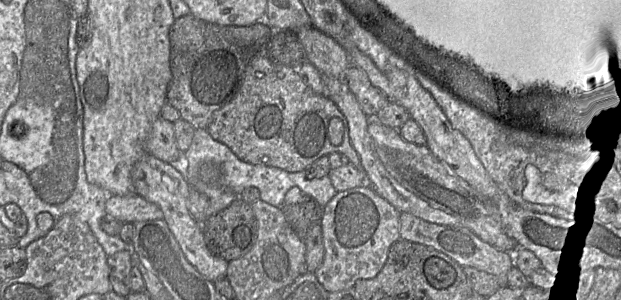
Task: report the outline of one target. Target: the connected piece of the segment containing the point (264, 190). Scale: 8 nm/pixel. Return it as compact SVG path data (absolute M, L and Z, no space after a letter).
M206 129L195 130L189 149L183 152L182 172L189 187L205 194L209 199L218 197L225 190L240 196L246 188L255 187L259 190L261 201L281 208L288 190L298 187L305 196L324 207L337 193L328 176L308 179L305 171L287 172L276 167L246 163L229 147L214 140Z

